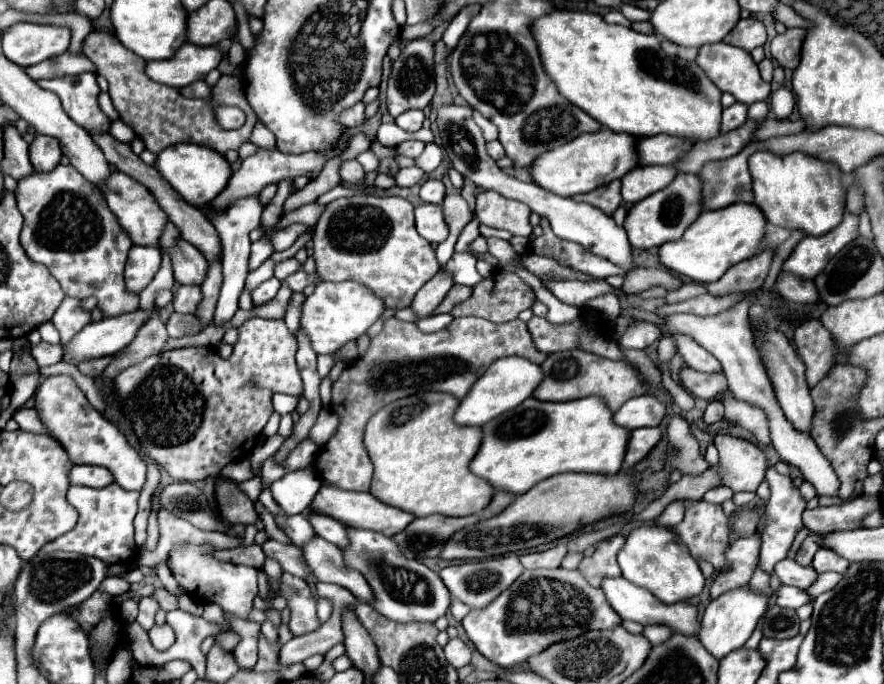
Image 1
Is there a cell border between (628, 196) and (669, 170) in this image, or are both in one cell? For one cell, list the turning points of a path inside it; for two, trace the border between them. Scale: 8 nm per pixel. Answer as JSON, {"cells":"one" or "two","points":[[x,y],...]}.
{"cells":"one","points":[[648,187]]}

